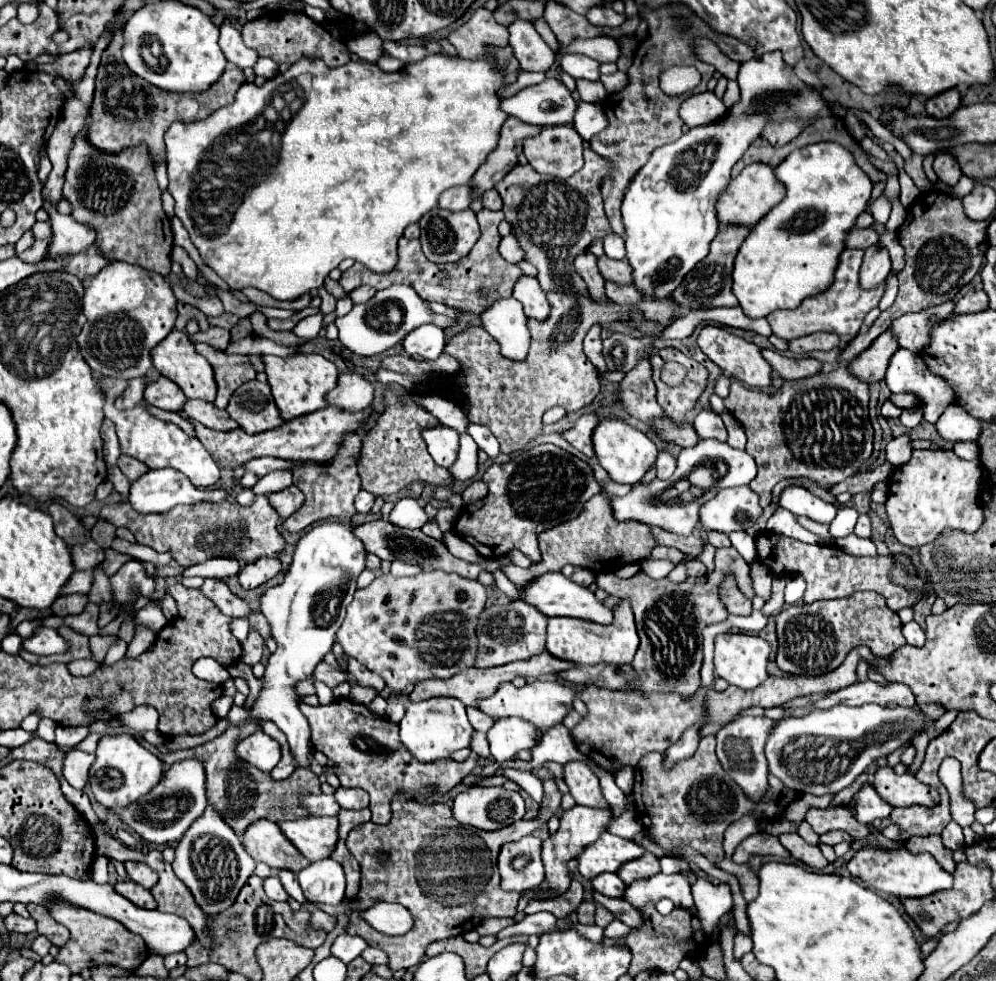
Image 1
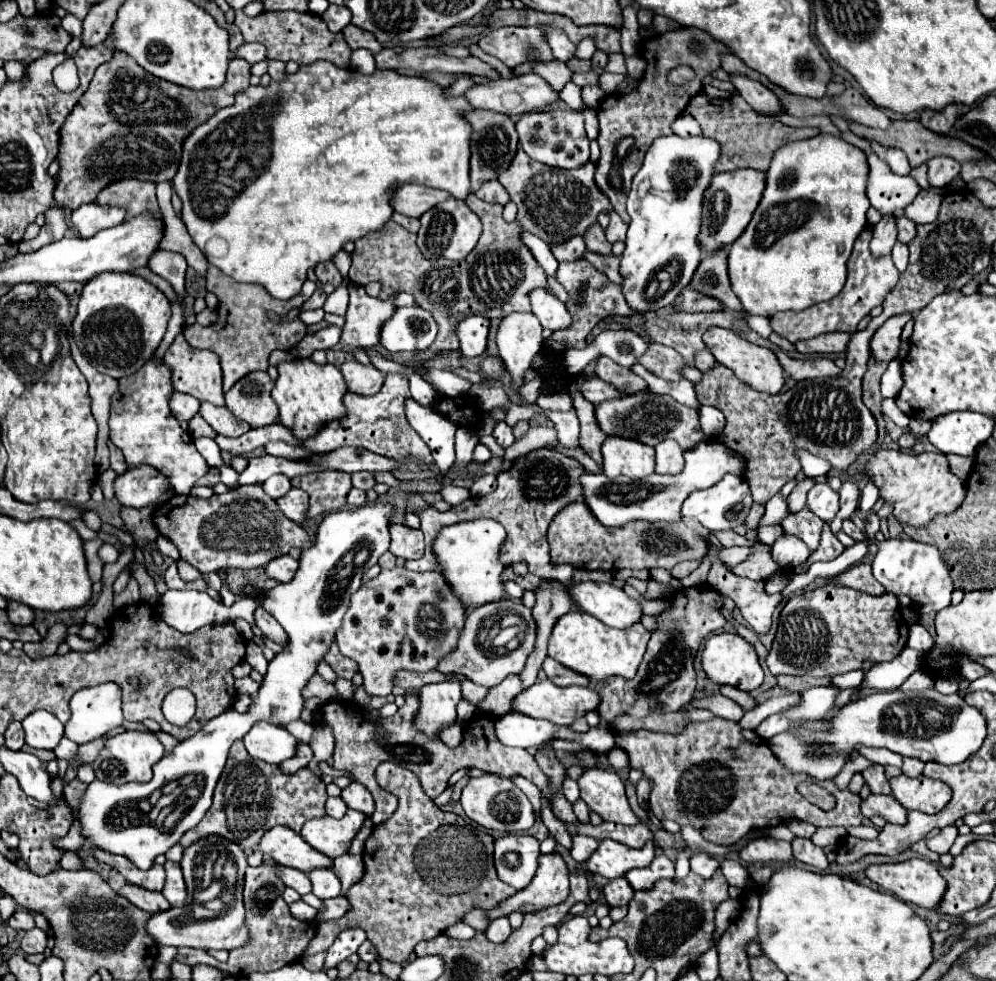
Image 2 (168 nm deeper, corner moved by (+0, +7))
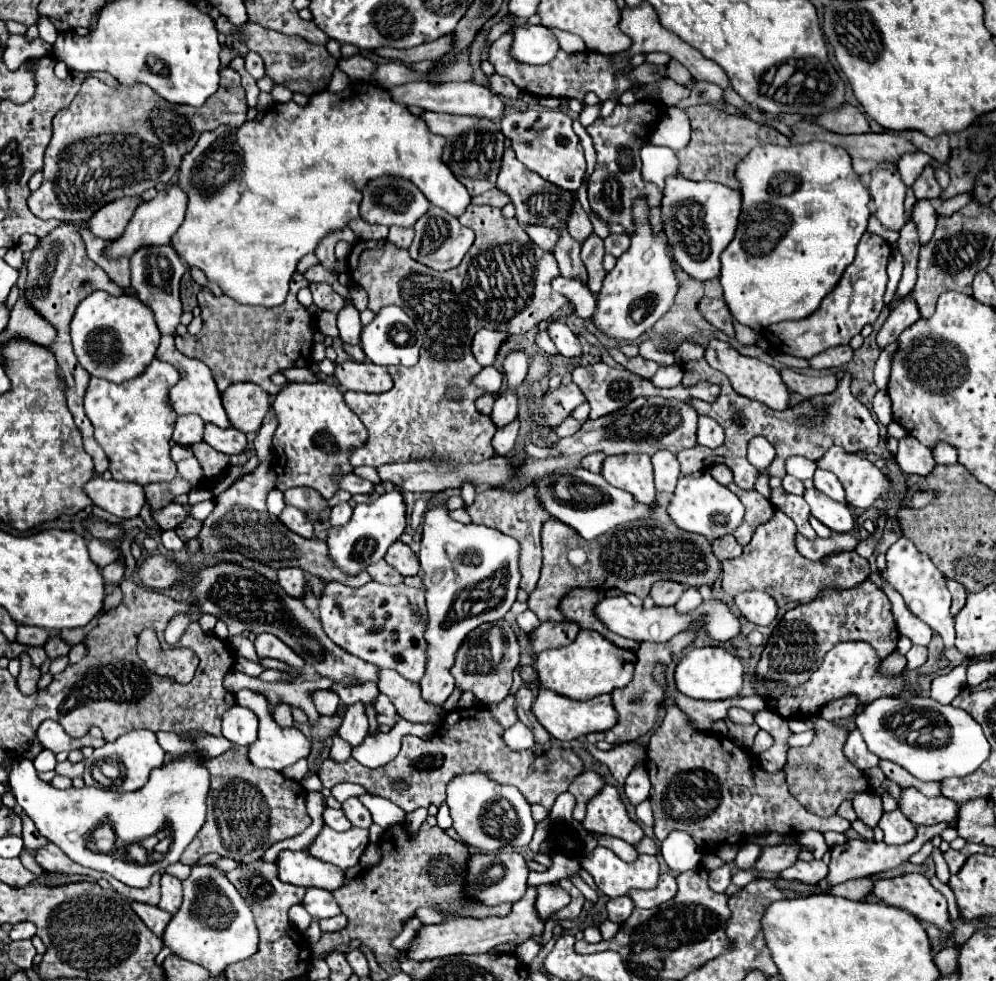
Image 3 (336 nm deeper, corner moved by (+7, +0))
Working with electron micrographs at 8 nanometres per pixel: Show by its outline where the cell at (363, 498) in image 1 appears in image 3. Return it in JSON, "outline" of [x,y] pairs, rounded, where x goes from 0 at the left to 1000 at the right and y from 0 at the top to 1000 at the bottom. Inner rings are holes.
{"outline":[[[339,514],[331,520],[331,536],[333,538],[339,538],[339,536],[345,536],[353,526],[353,516],[351,514]]]}

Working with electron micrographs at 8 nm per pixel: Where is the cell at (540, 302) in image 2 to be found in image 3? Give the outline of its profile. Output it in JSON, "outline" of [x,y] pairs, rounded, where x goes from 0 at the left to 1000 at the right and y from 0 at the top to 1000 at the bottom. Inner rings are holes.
{"outline":[[[564,326],[554,328],[550,332],[550,338],[552,338],[552,345],[556,347],[556,351],[558,351],[558,355],[560,355],[560,359],[564,363],[568,363],[568,365],[584,365],[586,359],[584,359],[584,351],[582,351],[580,343]]]}

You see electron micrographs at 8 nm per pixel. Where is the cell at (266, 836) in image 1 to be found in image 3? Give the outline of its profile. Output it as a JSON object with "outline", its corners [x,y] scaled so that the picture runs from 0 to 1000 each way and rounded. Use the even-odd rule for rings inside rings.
{"outline":[[[303,866],[281,869],[277,881],[281,887],[281,897],[287,901],[305,905],[323,905],[333,909],[343,905],[347,899],[347,887],[341,887],[335,881],[321,879]]]}

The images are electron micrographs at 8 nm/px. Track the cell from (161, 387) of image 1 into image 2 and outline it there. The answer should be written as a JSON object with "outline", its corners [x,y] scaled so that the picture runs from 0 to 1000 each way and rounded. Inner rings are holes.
{"outline":[[[174,399],[170,405],[170,417],[180,429],[190,429],[200,419],[200,409],[196,405],[190,405],[188,401]]]}

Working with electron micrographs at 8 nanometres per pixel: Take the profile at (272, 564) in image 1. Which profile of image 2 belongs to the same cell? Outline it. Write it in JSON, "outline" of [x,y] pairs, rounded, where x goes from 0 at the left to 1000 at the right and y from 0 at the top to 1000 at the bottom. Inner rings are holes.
{"outline":[[[282,566],[282,568],[274,570],[274,572],[270,572],[264,580],[276,592],[292,592],[294,584],[298,582],[298,572],[294,568],[290,568],[290,566]]]}

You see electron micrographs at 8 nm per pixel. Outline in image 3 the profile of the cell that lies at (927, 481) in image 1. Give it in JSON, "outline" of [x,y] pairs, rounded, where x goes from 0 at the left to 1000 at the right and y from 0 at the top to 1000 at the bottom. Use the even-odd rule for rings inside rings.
{"outline":[[[835,455],[823,469],[825,479],[839,483],[849,502],[849,512],[857,518],[873,518],[880,508],[894,502],[892,487],[869,467],[849,461],[843,455]]]}

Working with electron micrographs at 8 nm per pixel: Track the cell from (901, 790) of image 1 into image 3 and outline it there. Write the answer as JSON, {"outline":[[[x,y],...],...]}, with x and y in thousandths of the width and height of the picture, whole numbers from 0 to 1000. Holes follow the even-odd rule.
{"outline":[[[908,803],[904,822],[906,830],[920,842],[936,842],[942,838],[958,838],[962,836],[962,822],[950,811],[932,813],[920,803]]]}

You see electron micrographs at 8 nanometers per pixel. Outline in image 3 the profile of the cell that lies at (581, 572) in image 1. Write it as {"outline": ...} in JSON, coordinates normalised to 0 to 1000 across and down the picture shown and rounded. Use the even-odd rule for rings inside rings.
{"outline":[[[536,493],[528,495],[520,504],[512,504],[508,499],[488,499],[478,504],[478,512],[468,518],[468,522],[474,526],[476,534],[484,534],[490,538],[498,538],[504,544],[510,544],[518,548],[524,557],[524,601],[534,603],[540,595],[542,581],[544,581],[544,557],[542,557],[542,540],[544,534],[552,528],[544,518],[540,518],[540,506],[536,506]]]}

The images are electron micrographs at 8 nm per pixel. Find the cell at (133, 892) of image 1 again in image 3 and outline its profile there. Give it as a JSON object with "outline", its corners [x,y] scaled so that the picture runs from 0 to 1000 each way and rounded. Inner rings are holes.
{"outline":[[[133,919],[133,928],[141,934],[141,938],[157,952],[163,956],[165,948],[167,948],[167,942],[171,940],[173,932],[161,928],[159,924],[149,924],[149,922],[139,922],[139,919]]]}

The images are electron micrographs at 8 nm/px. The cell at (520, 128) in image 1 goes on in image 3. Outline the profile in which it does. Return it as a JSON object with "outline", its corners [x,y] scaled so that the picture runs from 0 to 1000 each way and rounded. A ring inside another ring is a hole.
{"outline":[[[426,114],[424,122],[428,124],[434,137],[448,141],[448,147],[444,151],[444,165],[470,192],[474,200],[486,198],[488,194],[498,190],[498,179],[502,175],[504,155],[506,155],[506,137],[502,135],[502,130],[498,130],[494,122],[476,120],[476,118],[442,116],[442,114]]]}

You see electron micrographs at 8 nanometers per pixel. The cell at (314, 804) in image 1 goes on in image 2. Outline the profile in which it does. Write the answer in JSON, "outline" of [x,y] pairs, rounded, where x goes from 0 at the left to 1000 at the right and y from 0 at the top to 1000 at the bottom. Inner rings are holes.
{"outline":[[[330,812],[328,819],[326,819],[328,831],[330,831],[330,833],[336,833],[336,835],[344,833],[344,831],[346,831],[346,825],[348,825],[348,821],[346,821],[346,817],[344,817],[342,812]]]}

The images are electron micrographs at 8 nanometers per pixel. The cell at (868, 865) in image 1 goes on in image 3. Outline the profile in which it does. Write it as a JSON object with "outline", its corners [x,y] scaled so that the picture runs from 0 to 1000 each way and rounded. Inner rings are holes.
{"outline":[[[908,891],[896,897],[880,897],[878,901],[878,911],[888,917],[892,924],[900,924],[906,928],[912,928],[914,932],[918,932],[922,938],[938,942],[946,952],[944,952],[944,962],[950,962],[950,958],[956,954],[958,944],[954,942],[954,934],[952,934],[952,926],[950,926],[950,915],[932,899],[930,893],[926,891]]]}

